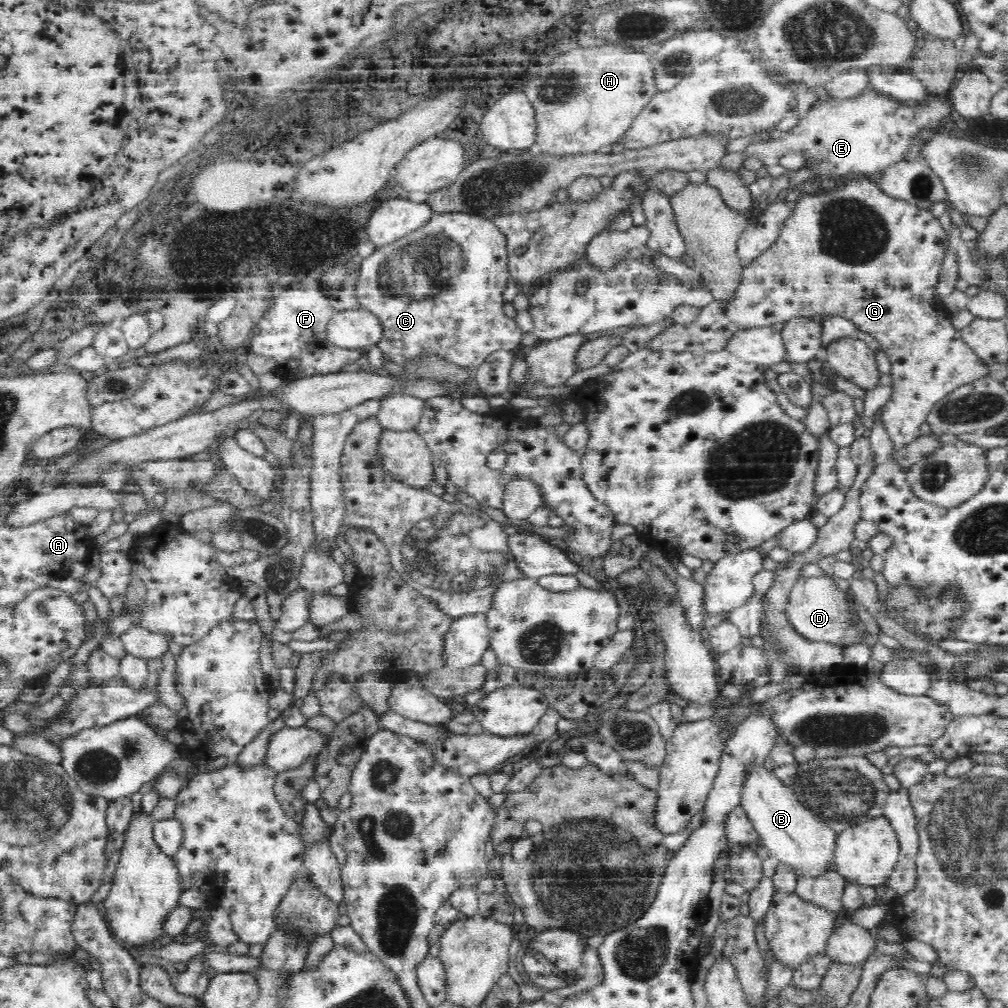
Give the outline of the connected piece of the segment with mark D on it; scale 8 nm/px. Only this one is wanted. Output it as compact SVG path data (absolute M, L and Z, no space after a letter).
M830 576L800 578L788 598L786 615L794 629L811 642L826 642L843 648L852 645L866 633L861 623L859 628L848 629L849 604L846 594L833 583Z

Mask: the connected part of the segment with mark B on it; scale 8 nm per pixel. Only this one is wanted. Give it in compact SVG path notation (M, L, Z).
M762 762L748 764L740 782L740 802L746 820L761 838L770 856L794 868L801 875L822 875L832 860L837 834L796 798L792 787L786 786Z

